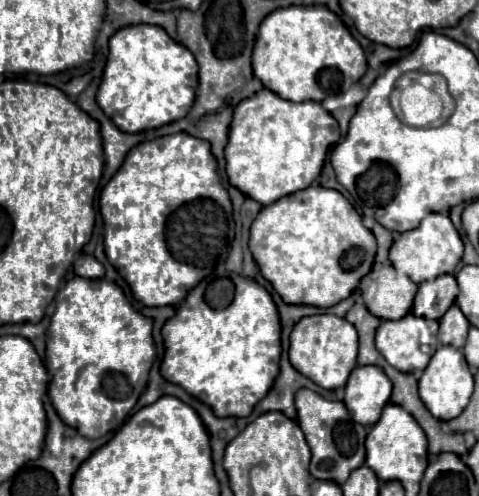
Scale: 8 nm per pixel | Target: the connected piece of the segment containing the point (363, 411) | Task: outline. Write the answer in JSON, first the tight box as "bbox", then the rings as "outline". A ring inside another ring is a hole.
{"bbox":[344,367,392,425],"outline":[[[356,367],[346,383],[344,405],[350,417],[362,425],[374,425],[390,401],[392,383],[380,367]]]}

